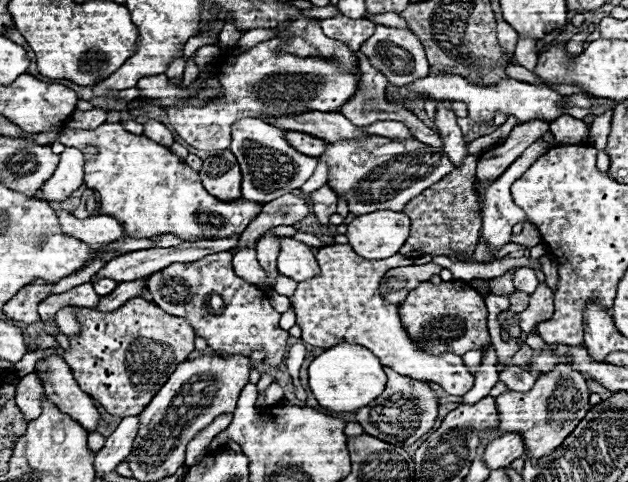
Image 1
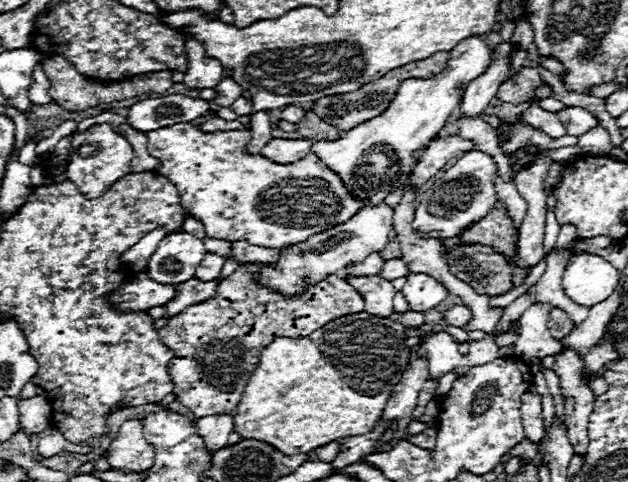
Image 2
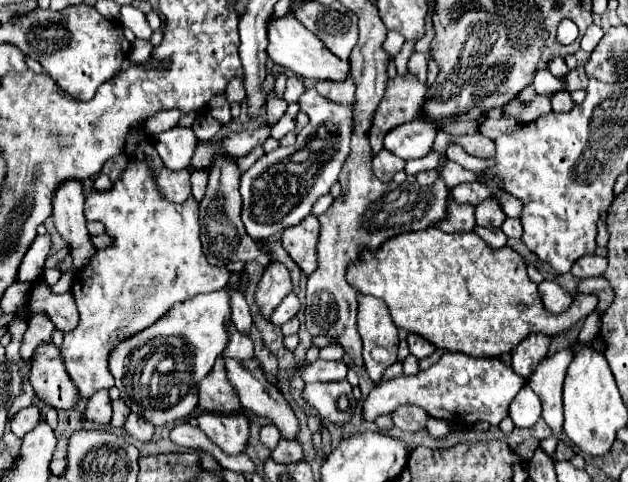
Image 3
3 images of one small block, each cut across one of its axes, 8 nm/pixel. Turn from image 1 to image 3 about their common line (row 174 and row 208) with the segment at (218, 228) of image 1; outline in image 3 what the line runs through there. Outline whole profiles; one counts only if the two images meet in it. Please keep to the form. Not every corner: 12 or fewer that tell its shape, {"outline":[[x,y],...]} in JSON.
{"outline":[[144,162],[85,200],[112,244],[74,274],[62,360],[82,398],[108,354],[174,304],[222,290],[198,200]]}

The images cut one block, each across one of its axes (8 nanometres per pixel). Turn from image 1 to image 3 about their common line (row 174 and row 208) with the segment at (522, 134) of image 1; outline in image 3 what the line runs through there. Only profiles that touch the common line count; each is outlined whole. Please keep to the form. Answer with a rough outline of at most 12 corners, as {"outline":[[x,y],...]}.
{"outline":[[496,200],[476,206],[476,224],[500,228],[506,220]]}

